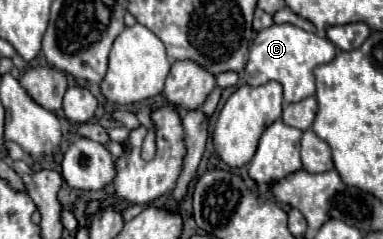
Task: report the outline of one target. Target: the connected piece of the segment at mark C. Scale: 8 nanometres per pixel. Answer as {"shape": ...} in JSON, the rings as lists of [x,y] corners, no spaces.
{"shape":[[[289,23],[271,25],[259,31],[251,43],[249,59],[245,67],[245,81],[249,85],[265,85],[267,81],[279,81],[283,85],[285,101],[295,103],[315,93],[315,79],[313,79],[315,65],[329,63],[335,55],[337,49],[327,37],[319,37],[315,33],[293,27]]]}

